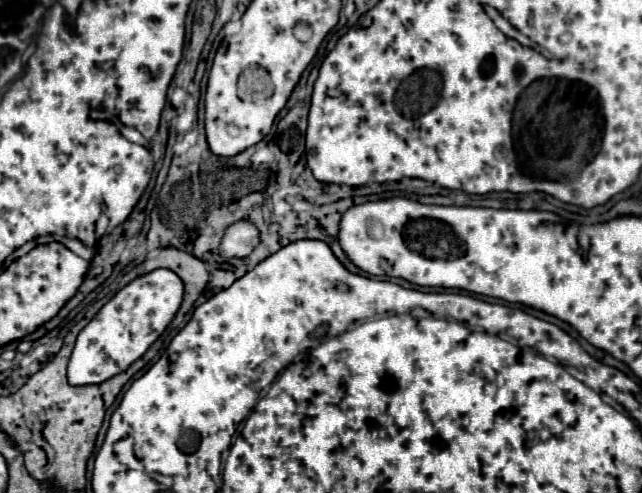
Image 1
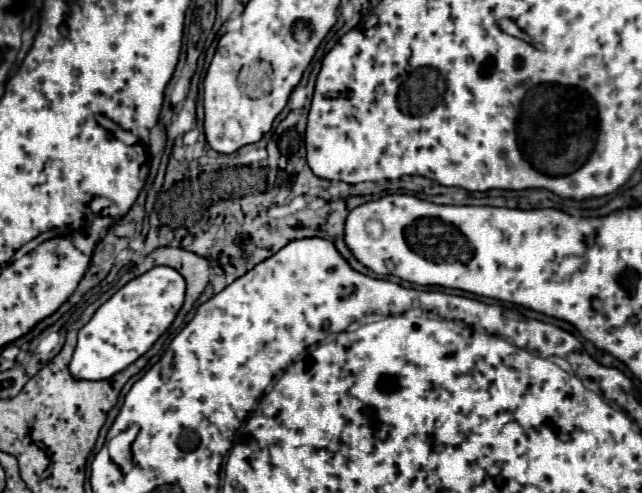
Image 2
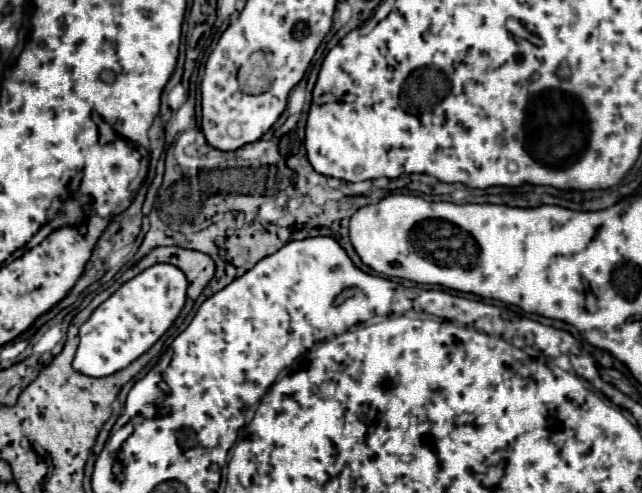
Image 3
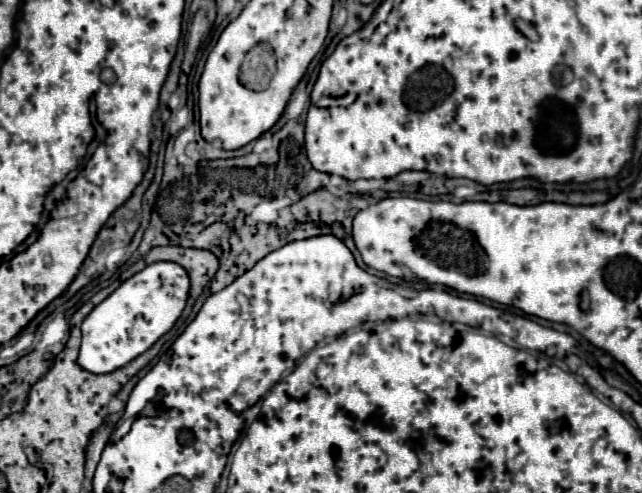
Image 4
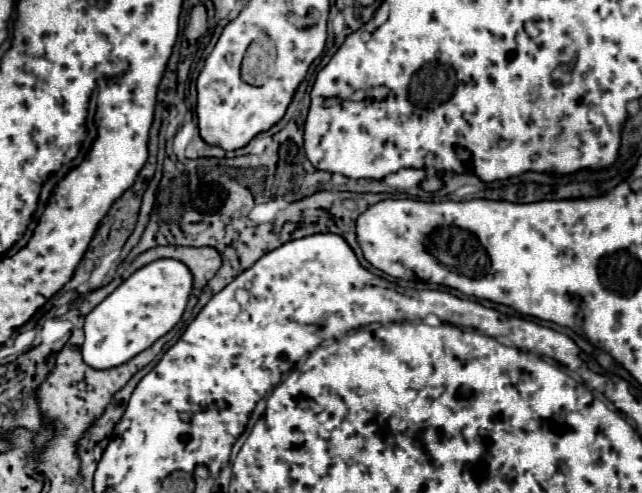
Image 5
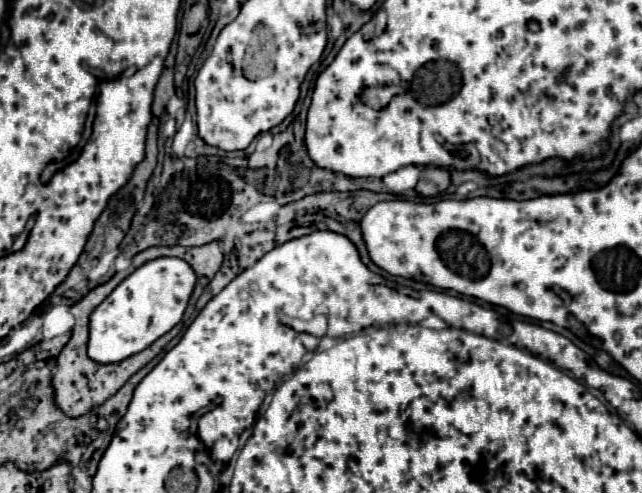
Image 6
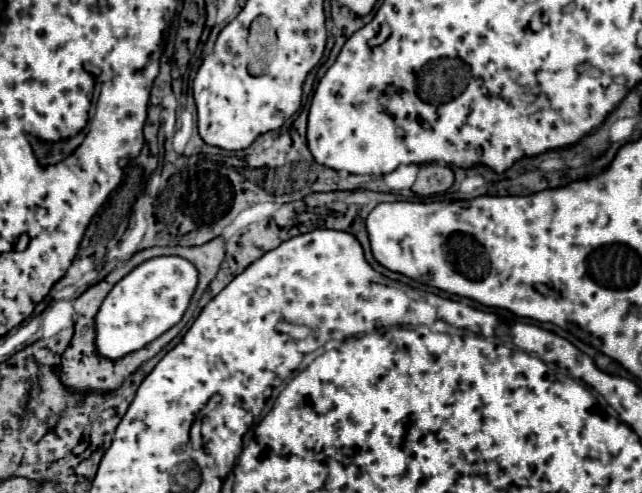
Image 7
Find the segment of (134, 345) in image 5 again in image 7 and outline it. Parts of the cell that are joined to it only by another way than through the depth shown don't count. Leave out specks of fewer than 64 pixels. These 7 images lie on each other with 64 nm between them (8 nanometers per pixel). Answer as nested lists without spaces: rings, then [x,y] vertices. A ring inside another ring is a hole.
[[[158,256],[142,262],[130,274],[126,274],[104,298],[98,314],[96,314],[96,350],[104,358],[122,358],[128,352],[144,348],[148,342],[156,340],[160,334],[170,330],[174,324],[180,322],[184,310],[190,304],[190,298],[198,284],[198,270],[192,262],[180,256]]]

